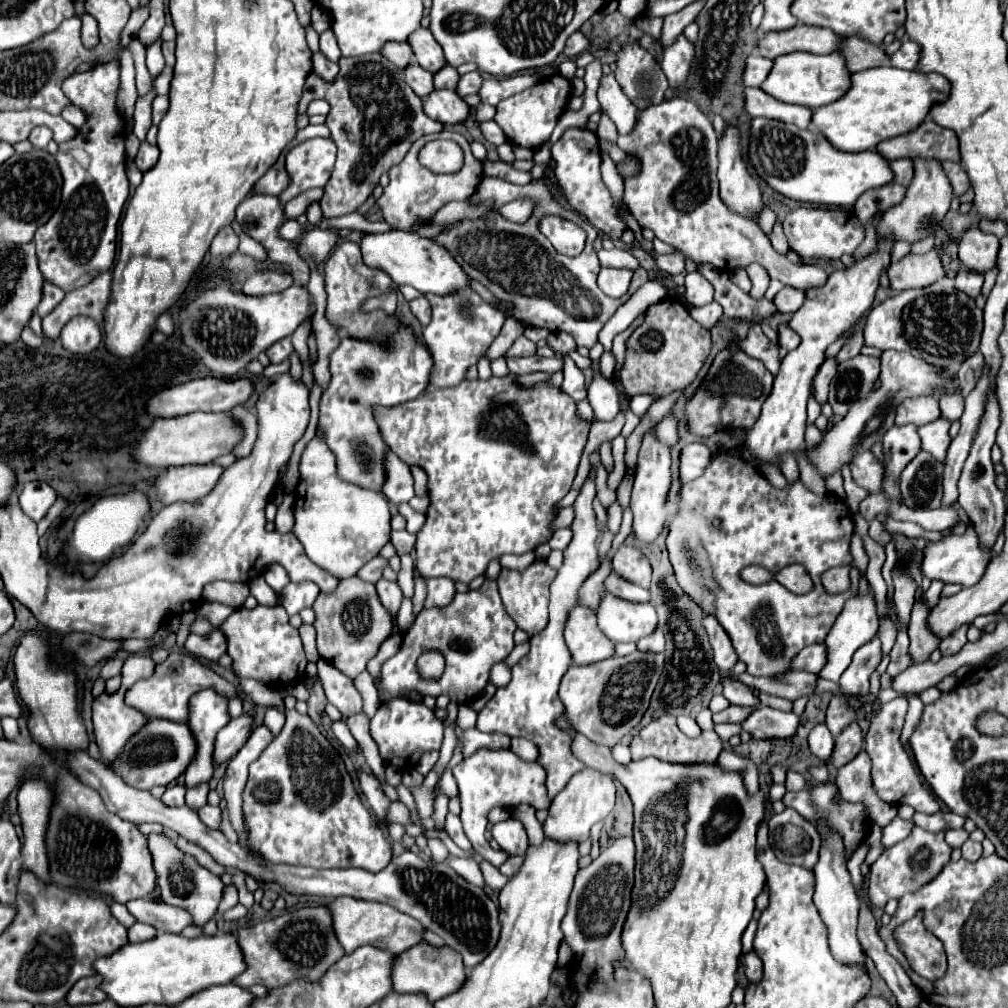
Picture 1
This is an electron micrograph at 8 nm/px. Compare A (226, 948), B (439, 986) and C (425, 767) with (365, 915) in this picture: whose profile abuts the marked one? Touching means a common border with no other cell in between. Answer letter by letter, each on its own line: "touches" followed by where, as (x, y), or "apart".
A: apart
B: touches (408, 948)
C: apart

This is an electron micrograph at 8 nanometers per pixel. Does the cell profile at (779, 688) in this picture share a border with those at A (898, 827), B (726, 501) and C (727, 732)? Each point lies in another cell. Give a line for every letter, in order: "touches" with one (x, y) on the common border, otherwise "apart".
A: apart
B: touches (767, 676)
C: apart

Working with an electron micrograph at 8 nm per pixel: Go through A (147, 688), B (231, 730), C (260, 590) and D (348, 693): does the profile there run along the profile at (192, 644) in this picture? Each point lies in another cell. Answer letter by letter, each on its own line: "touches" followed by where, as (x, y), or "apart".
A: touches (189, 652)
B: apart
C: apart
D: apart

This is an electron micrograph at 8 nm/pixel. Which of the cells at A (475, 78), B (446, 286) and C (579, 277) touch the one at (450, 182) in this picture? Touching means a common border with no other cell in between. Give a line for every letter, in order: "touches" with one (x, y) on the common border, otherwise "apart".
A: apart
B: touches (402, 229)
C: touches (476, 187)

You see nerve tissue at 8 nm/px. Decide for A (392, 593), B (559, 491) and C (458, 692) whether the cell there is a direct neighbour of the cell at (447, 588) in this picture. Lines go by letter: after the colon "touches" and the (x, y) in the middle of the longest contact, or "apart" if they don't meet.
A: apart
B: touches (440, 576)
C: touches (442, 606)

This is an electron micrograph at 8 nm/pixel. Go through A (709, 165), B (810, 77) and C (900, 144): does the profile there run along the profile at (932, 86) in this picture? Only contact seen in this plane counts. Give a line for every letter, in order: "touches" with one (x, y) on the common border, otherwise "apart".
A: apart
B: touches (839, 97)
C: touches (901, 133)

